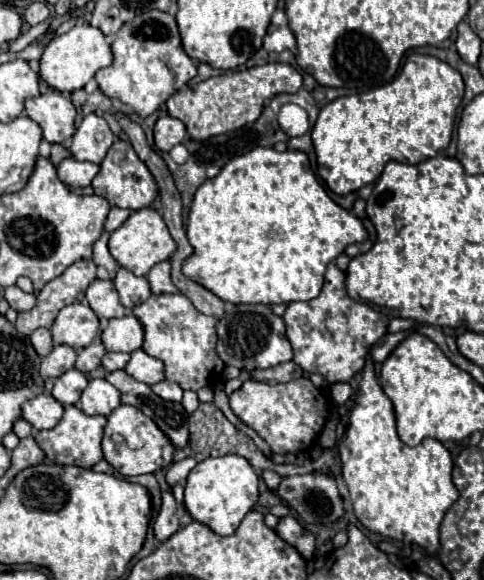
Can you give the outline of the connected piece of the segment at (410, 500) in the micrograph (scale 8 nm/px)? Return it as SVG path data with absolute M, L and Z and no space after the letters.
M367 353L365 365L363 381L351 407L351 423L339 445L343 479L355 515L369 531L389 540L410 541L437 555L439 523L459 497L451 481L453 459L437 439L423 439L417 447L403 445L397 435L393 405L375 379L371 353Z

